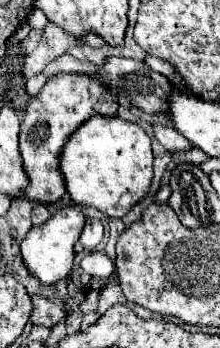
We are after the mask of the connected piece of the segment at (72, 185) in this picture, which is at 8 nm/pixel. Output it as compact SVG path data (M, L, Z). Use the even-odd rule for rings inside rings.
M93 116L81 124L61 152L61 172L71 200L93 206L111 218L123 218L149 194L153 180L151 138L137 124L119 116Z

